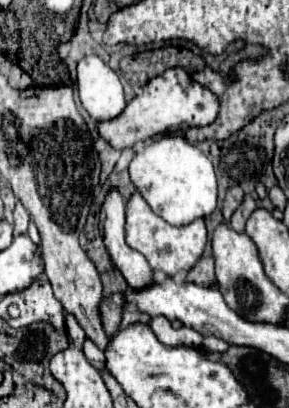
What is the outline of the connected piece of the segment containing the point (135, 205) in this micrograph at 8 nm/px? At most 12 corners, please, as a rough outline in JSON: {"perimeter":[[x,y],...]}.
{"perimeter":[[134,192],[126,244],[152,270],[190,270],[206,246],[196,218],[172,226]]}

